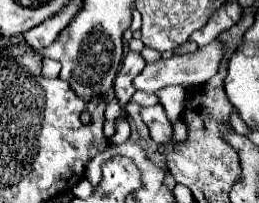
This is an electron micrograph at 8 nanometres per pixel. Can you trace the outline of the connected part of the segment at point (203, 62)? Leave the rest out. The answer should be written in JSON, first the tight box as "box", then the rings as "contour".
{"box":[133,39,225,93],"contour":[[[215,39],[195,53],[147,63],[147,67],[133,79],[133,85],[135,89],[147,93],[157,93],[167,85],[203,85],[203,81],[217,73],[223,55],[225,47],[219,39]]]}

